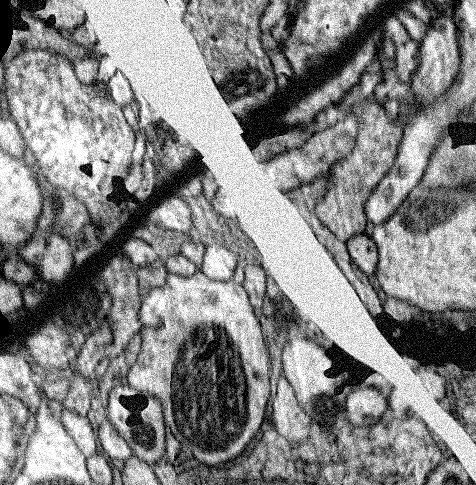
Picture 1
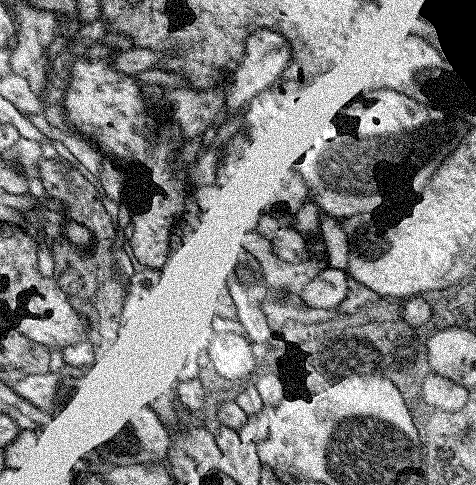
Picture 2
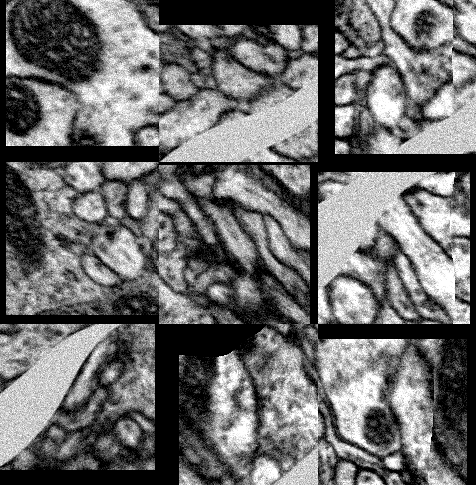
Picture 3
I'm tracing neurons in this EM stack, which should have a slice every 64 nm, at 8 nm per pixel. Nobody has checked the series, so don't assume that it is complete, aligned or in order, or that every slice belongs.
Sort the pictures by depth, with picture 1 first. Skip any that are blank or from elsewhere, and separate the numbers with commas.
1, 2, 3

